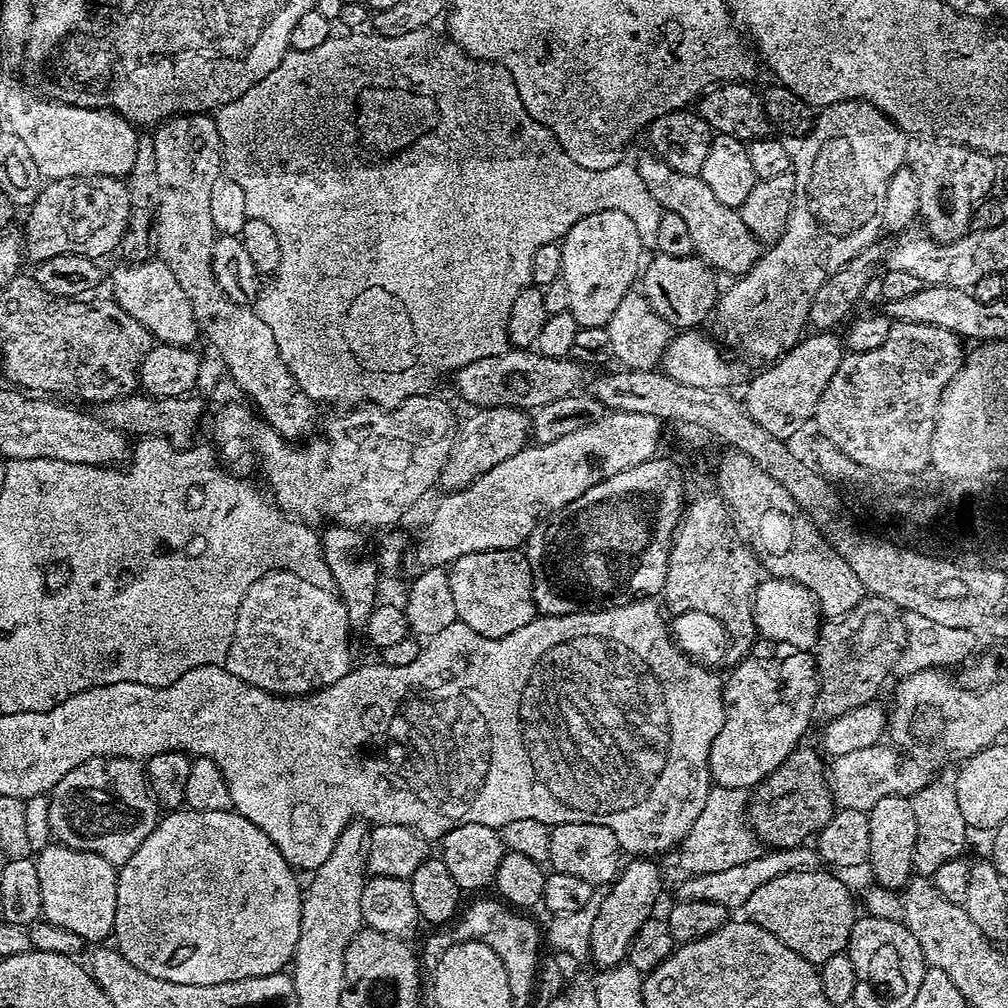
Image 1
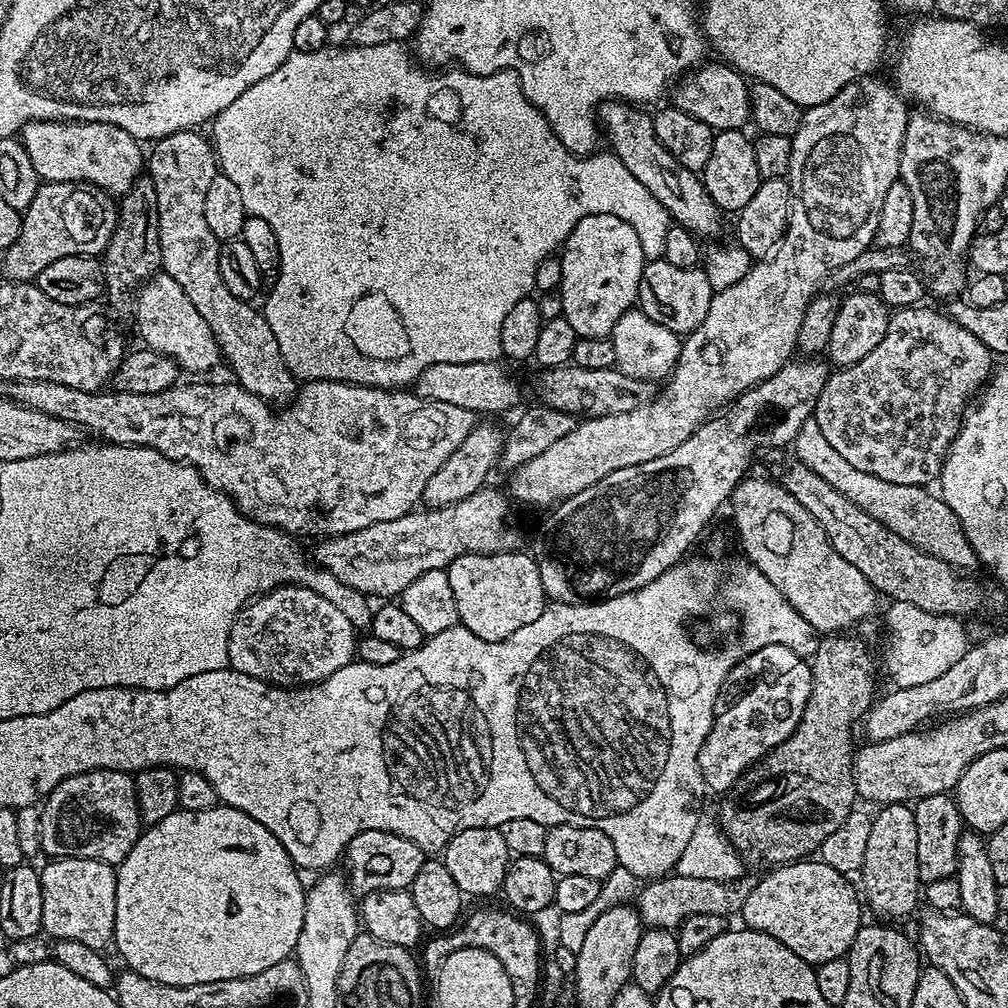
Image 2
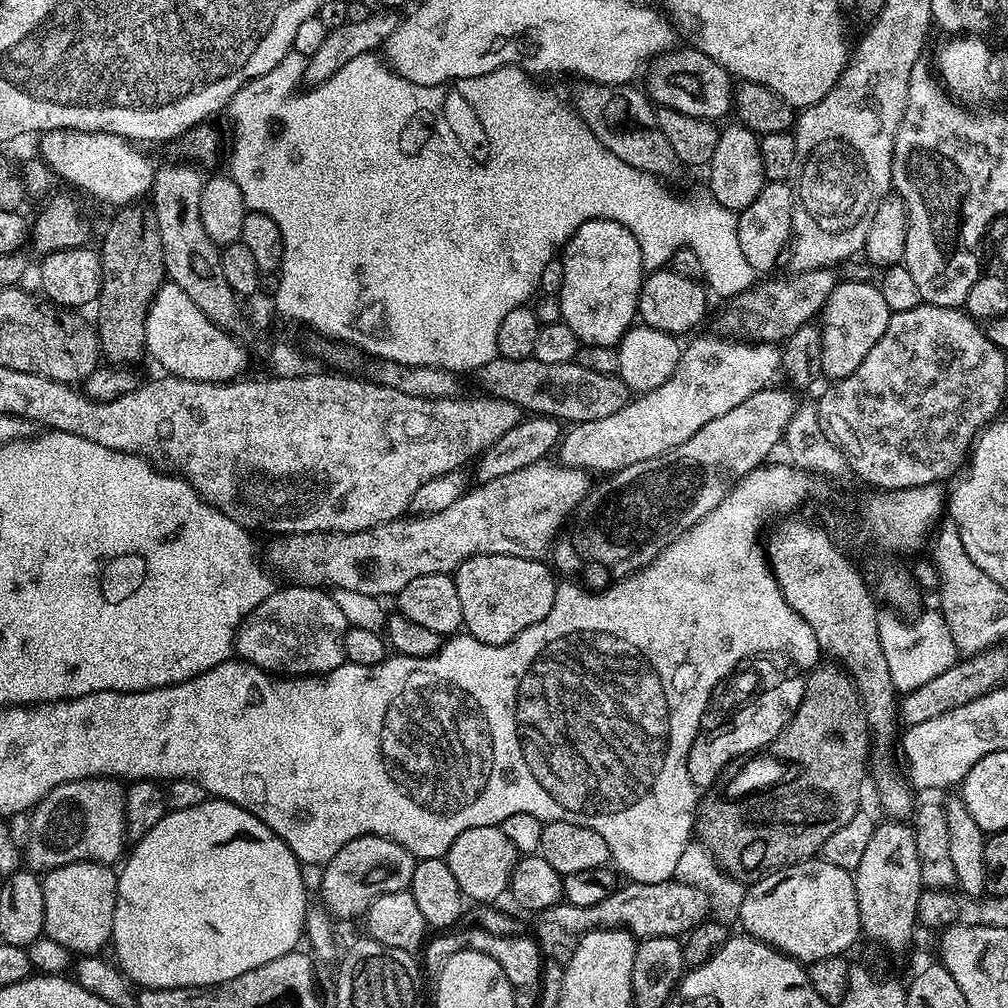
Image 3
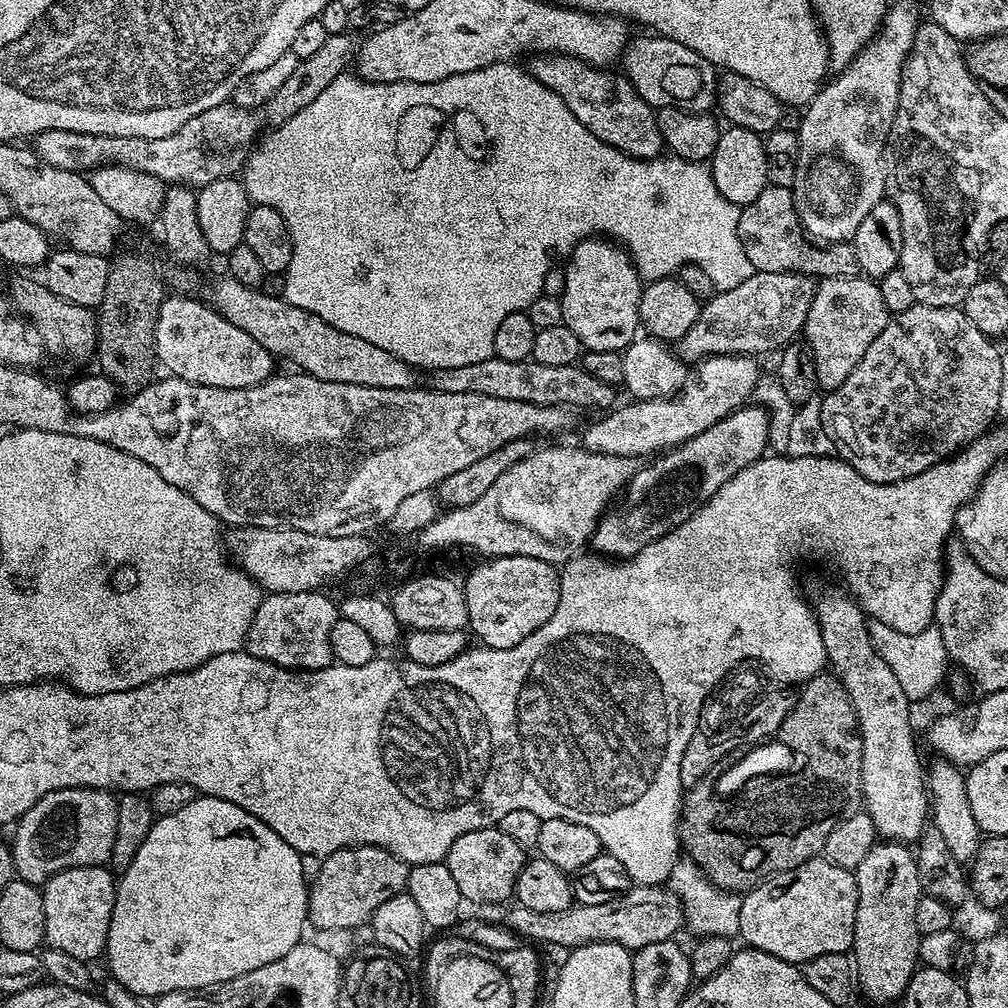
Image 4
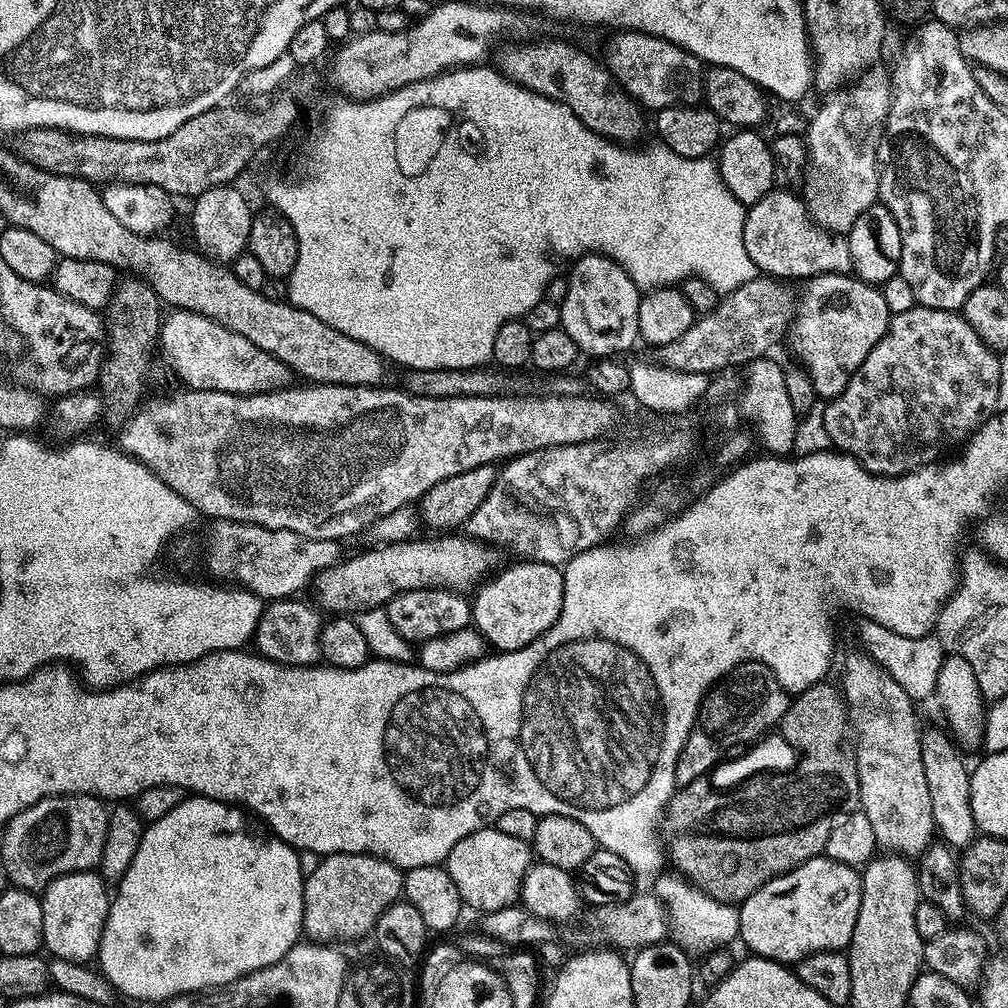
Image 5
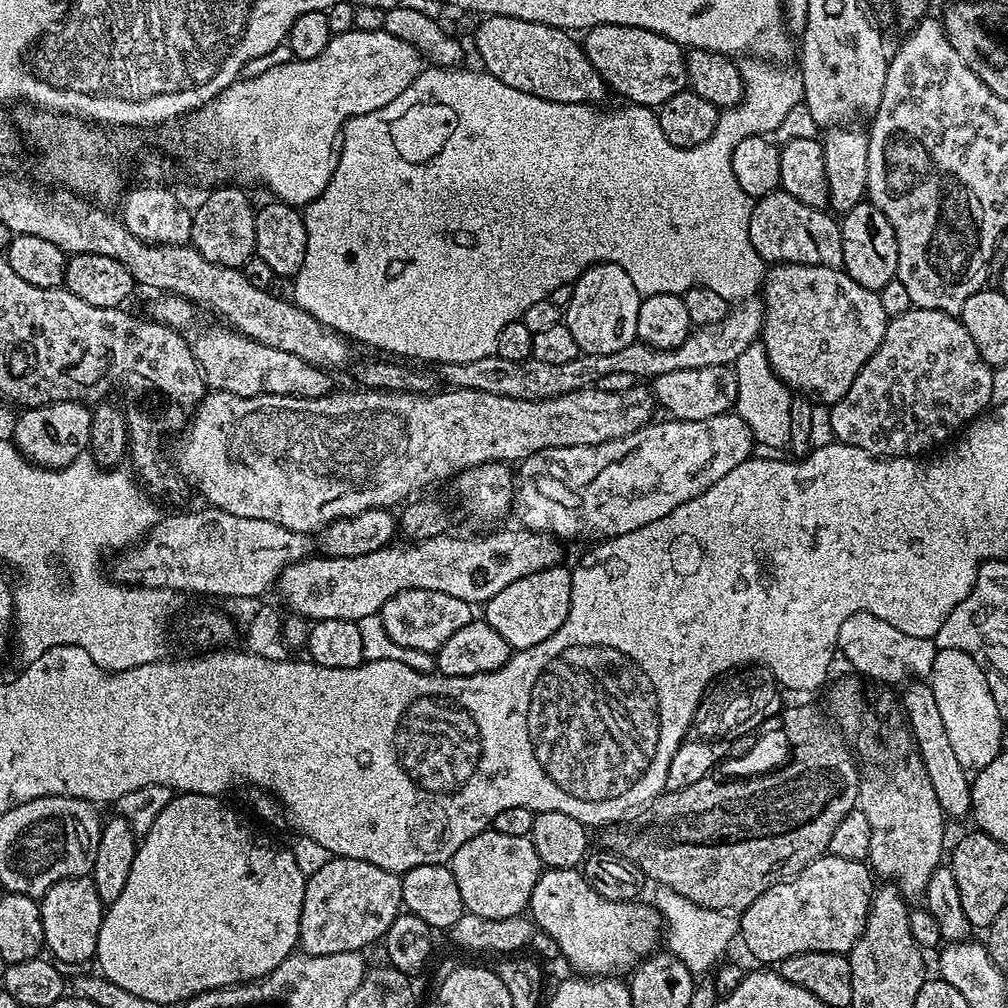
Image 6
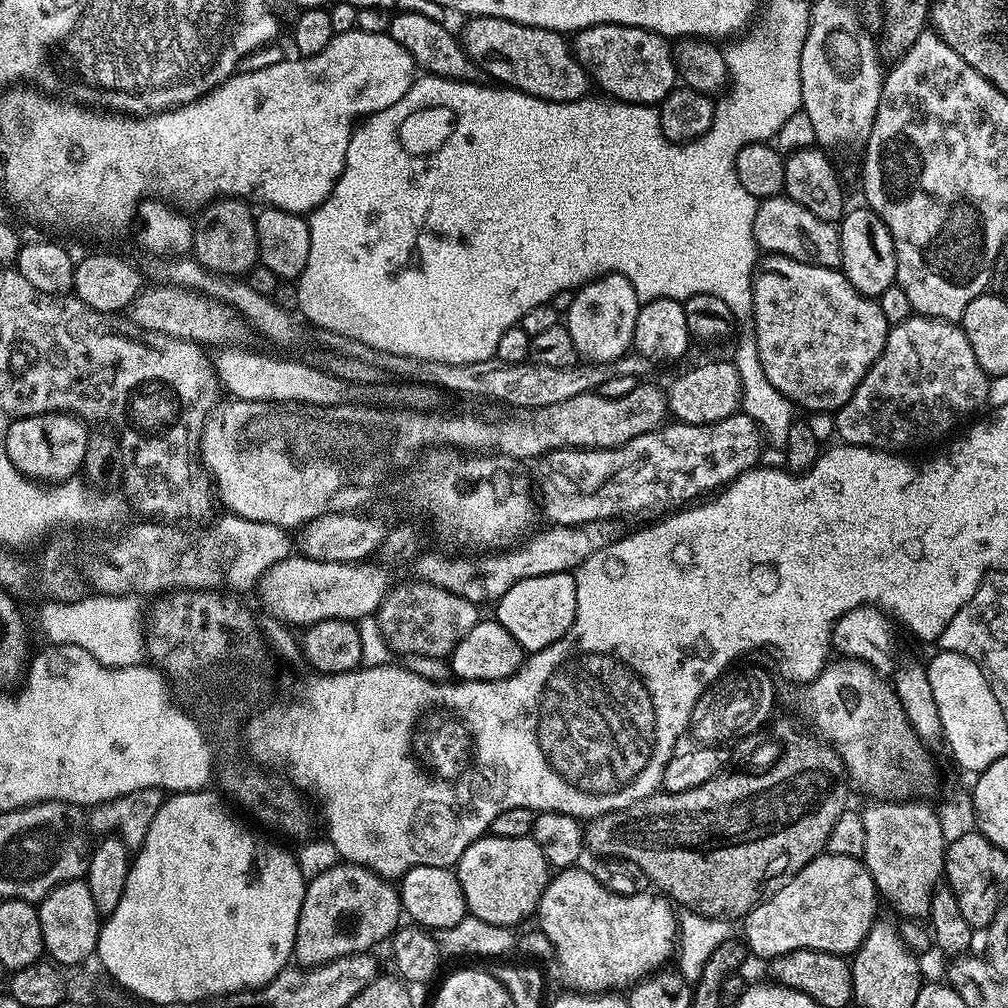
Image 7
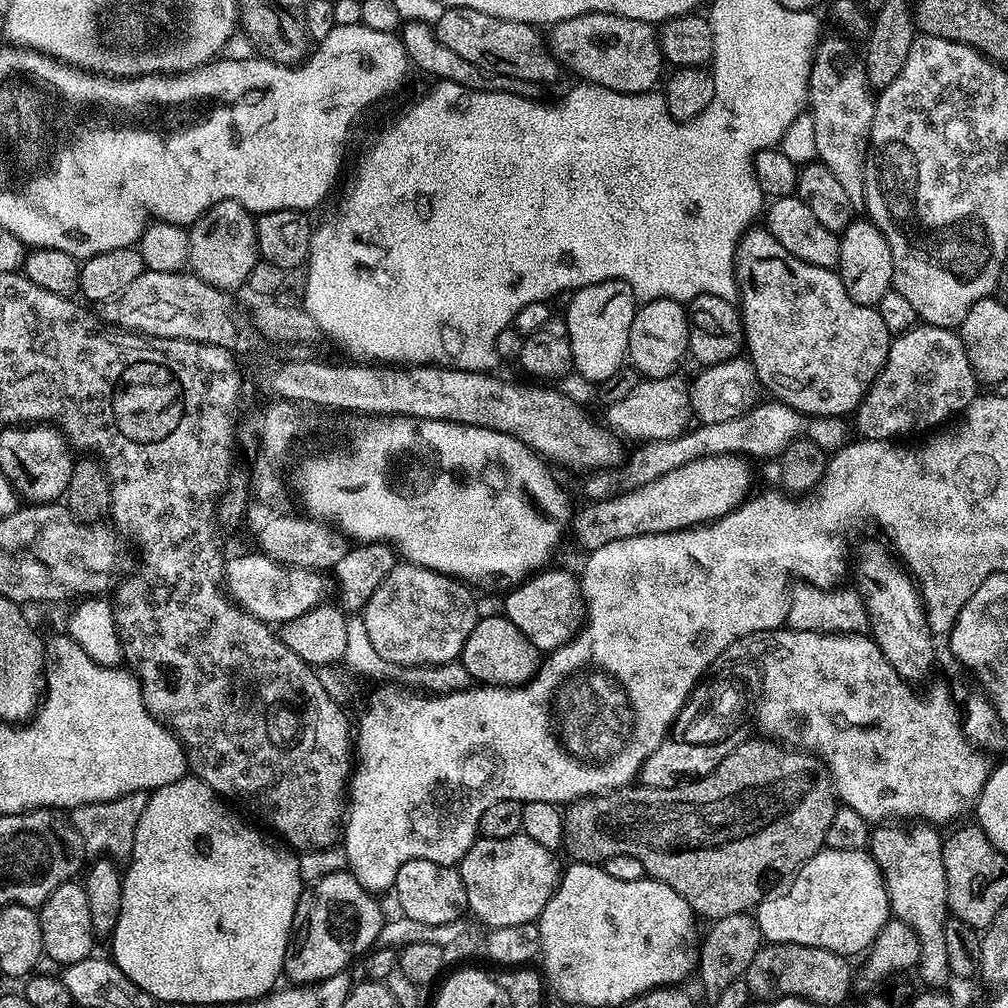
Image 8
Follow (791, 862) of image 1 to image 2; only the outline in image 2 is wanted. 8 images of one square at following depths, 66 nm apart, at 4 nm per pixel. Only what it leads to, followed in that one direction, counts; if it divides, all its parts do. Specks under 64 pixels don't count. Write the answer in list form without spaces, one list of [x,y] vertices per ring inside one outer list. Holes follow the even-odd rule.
[[[669,874],[645,883],[637,893],[634,904],[645,927],[674,930],[682,921],[693,917],[694,914],[718,914],[725,918],[731,917],[730,914],[737,915],[745,905],[746,898],[750,896],[756,881],[757,879],[754,876],[750,877],[749,874],[729,882]]]

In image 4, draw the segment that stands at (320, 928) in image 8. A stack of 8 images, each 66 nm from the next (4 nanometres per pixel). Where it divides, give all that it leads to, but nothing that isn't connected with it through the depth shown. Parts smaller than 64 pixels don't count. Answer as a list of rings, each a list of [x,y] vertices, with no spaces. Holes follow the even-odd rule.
[[[359,844],[353,848],[339,848],[337,852],[332,852],[329,856],[322,859],[322,870],[318,870],[318,874],[312,881],[308,890],[308,918],[311,927],[321,928],[324,932],[348,932],[351,928],[360,928],[369,923],[374,914],[374,910],[378,910],[378,906],[382,906],[382,902],[386,902],[386,898],[394,898],[394,894],[405,891],[408,886],[408,865],[402,858],[398,858],[394,854],[390,854],[386,848],[379,848],[378,846],[370,846],[369,844]]]

